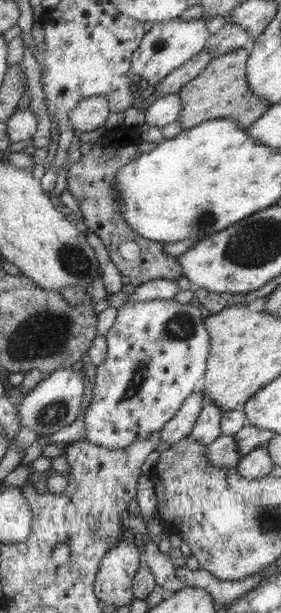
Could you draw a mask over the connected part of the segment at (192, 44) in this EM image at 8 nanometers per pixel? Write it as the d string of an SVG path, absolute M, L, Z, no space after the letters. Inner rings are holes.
M176 18L153 24L152 28L144 34L143 41L140 42L139 49L135 51L132 59L132 73L145 85L142 94L152 95L158 82L162 82L168 74L178 70L183 63L190 61L204 50L210 34L205 20L202 19L184 21Z

